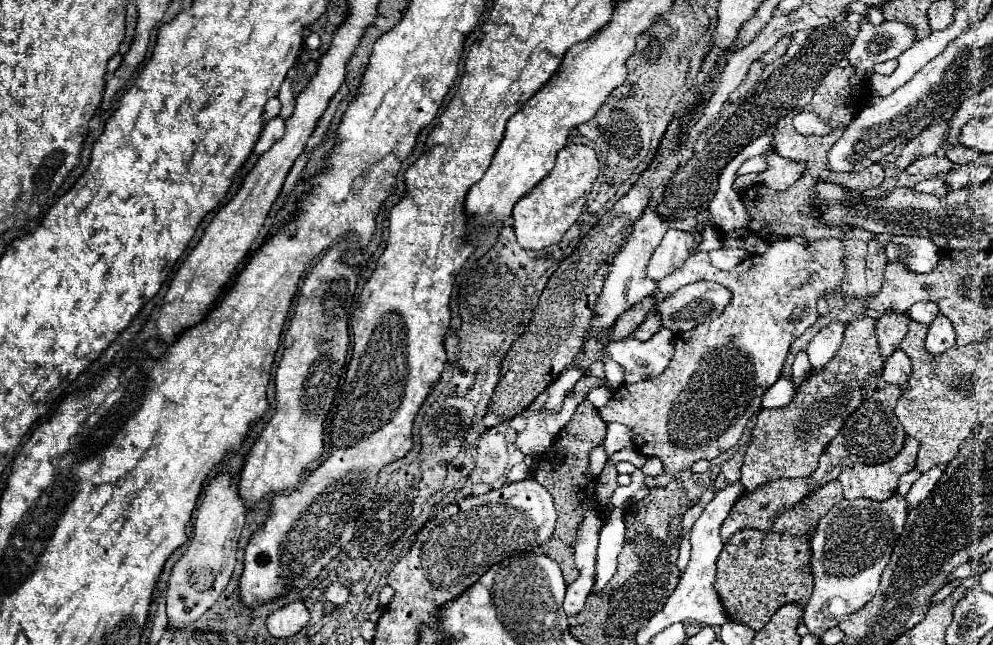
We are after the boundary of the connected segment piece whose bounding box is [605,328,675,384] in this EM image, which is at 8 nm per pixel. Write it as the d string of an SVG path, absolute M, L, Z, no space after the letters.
M661 328L647 342L635 338L625 338L619 342L607 342L605 350L615 362L625 368L625 382L641 382L657 378L669 364L673 356L675 334L667 328Z

